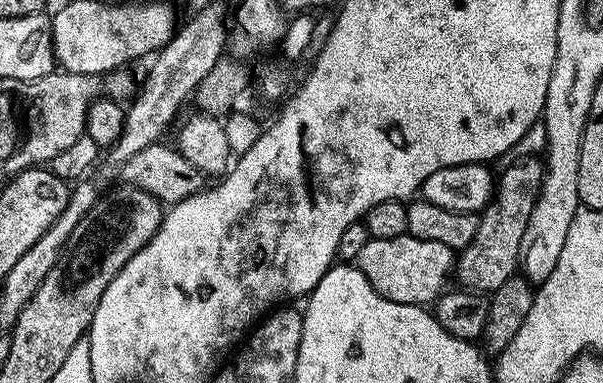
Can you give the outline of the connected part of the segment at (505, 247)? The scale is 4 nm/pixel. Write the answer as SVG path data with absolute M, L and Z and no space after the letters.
M539 156L524 157L504 169L496 181L496 192L491 203L478 217L478 231L465 249L459 250L454 261L454 277L461 286L477 290L485 295L502 287L506 279L517 276L520 269L522 235L526 235L526 223L530 223L530 211L538 199L538 191L544 178L544 162Z

